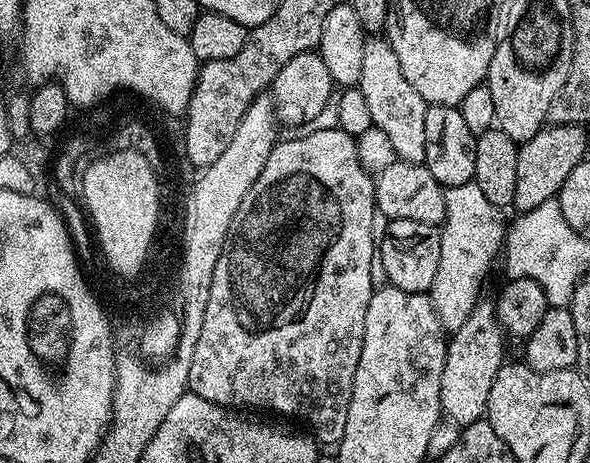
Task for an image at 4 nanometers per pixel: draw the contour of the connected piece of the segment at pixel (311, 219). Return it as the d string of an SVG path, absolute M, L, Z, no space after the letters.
M335 126L332 130L316 130L316 134L308 134L308 138L296 138L295 140L279 139L274 145L272 154L268 154L268 162L264 162L264 170L260 170L260 178L252 182L252 190L244 194L244 202L240 202L240 210L236 210L236 218L232 218L232 226L228 226L228 238L224 242L224 250L220 254L220 262L216 262L216 270L212 274L212 286L208 290L208 306L204 310L204 327L200 330L200 339L196 342L196 354L192 354L192 370L190 371L189 391L196 393L213 404L221 404L223 408L231 410L250 410L246 408L271 408L279 412L279 417L295 416L298 420L310 424L309 431L312 433L319 445L338 445L344 438L344 422L348 422L348 406L352 398L352 386L356 378L356 366L360 362L360 350L364 346L364 318L368 314L368 302L374 293L372 286L372 268L376 264L376 240L372 236L372 216L374 206L374 181L375 177L366 171L358 157L358 142L353 136L349 136L342 128Z

